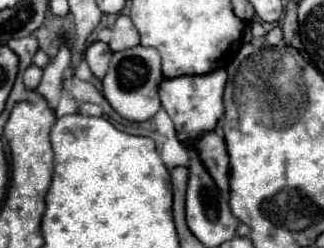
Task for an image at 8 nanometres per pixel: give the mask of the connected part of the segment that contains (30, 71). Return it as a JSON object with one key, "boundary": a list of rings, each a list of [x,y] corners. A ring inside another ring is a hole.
{"boundary":[[[29,65],[23,73],[23,83],[27,85],[27,89],[35,89],[41,83],[41,77],[43,77],[43,71],[37,65]]]}

